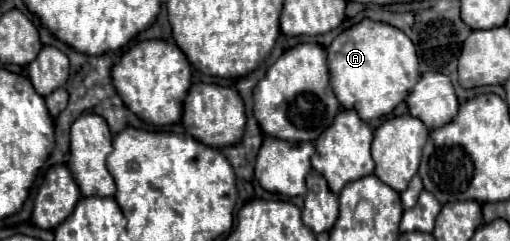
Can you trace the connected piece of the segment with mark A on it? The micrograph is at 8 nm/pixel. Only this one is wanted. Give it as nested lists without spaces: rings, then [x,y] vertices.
[[[364,18],[334,38],[326,48],[330,84],[344,108],[356,108],[368,122],[390,114],[418,82],[418,56],[412,40],[396,26]]]

